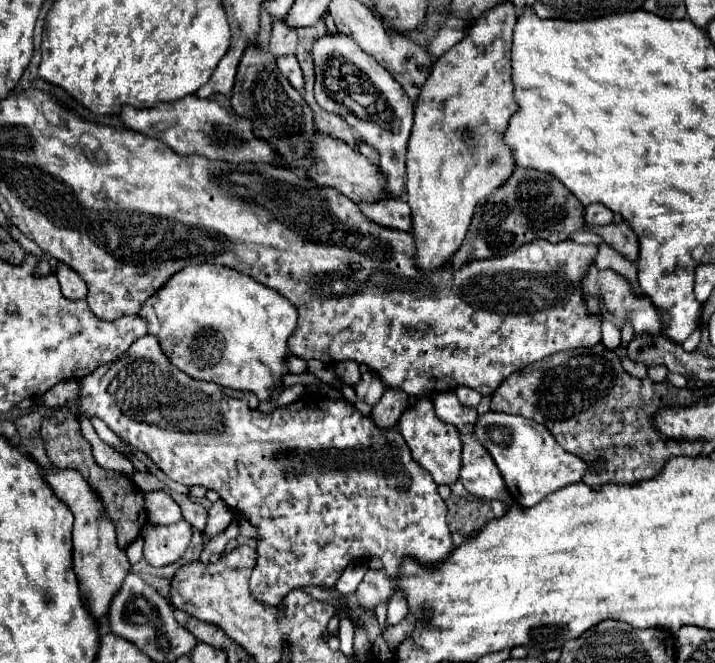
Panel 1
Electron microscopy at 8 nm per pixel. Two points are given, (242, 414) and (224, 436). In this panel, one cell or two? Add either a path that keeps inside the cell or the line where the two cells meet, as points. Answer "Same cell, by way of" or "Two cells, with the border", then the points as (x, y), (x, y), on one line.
Same cell, by way of (235, 439)

